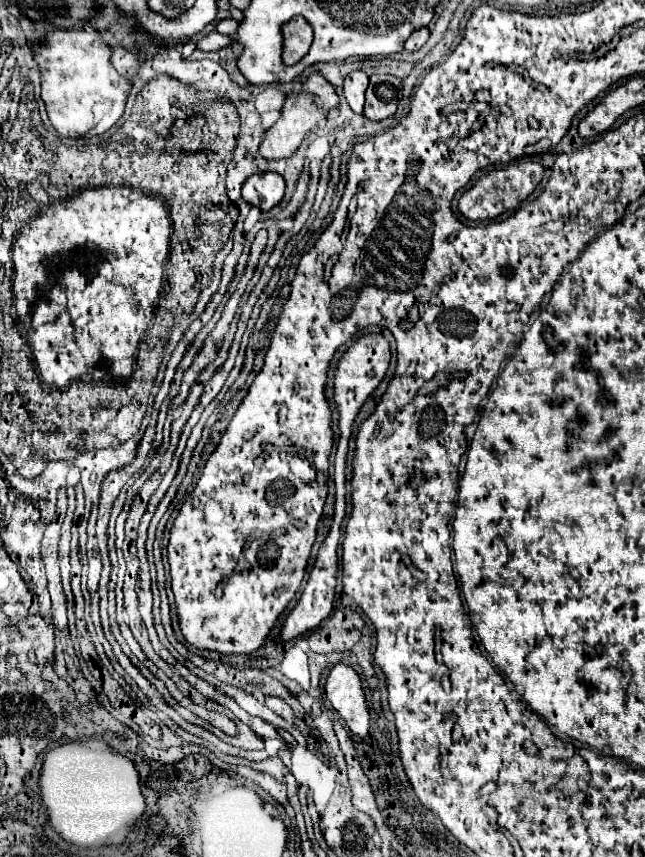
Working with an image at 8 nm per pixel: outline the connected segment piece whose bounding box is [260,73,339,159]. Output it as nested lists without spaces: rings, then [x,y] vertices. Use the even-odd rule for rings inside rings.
[[[312,73],[306,79],[300,93],[290,93],[286,97],[280,119],[266,131],[266,137],[260,145],[260,155],[264,159],[286,159],[286,157],[290,157],[296,151],[296,147],[304,141],[308,131],[312,127],[316,127],[331,109],[338,107],[338,104],[339,97],[336,89],[320,73]]]

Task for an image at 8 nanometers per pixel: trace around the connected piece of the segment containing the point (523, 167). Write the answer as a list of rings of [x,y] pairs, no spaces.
[[[518,161],[502,169],[494,169],[486,175],[482,175],[460,199],[458,199],[458,211],[472,219],[472,221],[486,221],[496,219],[508,209],[516,209],[540,183],[544,175],[544,167],[538,161]]]

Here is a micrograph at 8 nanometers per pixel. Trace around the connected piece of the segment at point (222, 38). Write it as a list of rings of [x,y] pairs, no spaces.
[[[214,31],[214,35],[206,35],[204,39],[200,39],[200,41],[196,43],[196,47],[198,47],[200,51],[220,51],[222,47],[232,45],[232,43],[234,43],[234,41],[232,41],[228,35],[222,35],[222,33]]]

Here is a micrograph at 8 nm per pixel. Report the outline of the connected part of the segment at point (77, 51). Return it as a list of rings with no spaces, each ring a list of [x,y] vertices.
[[[90,21],[82,29],[54,29],[34,51],[40,67],[42,101],[52,127],[68,137],[94,137],[106,133],[124,113],[132,81],[122,77],[110,63],[112,49],[102,41]]]

